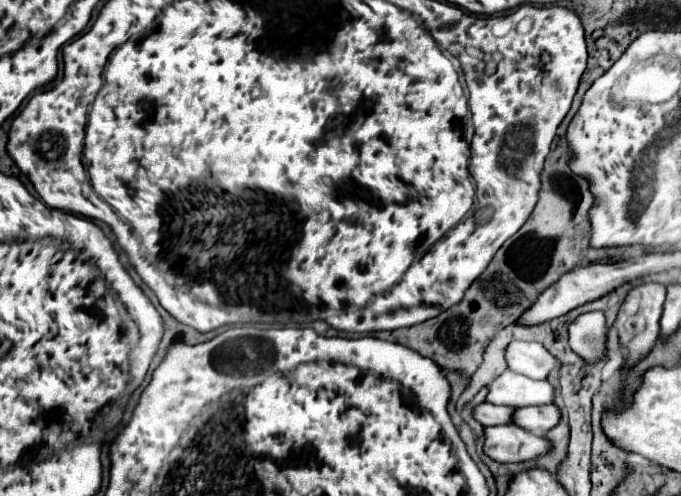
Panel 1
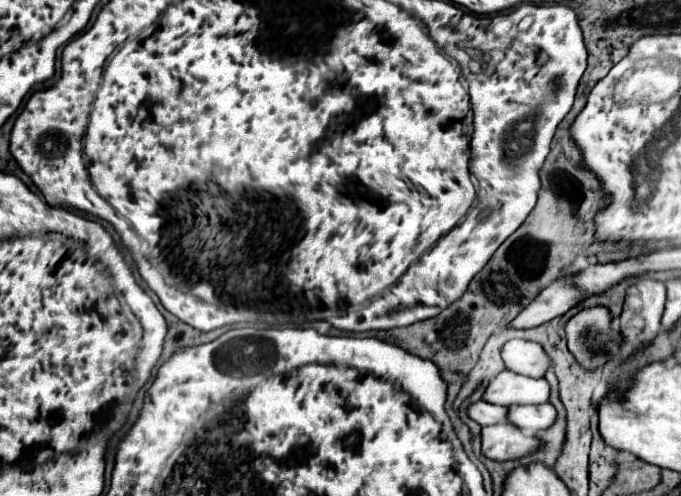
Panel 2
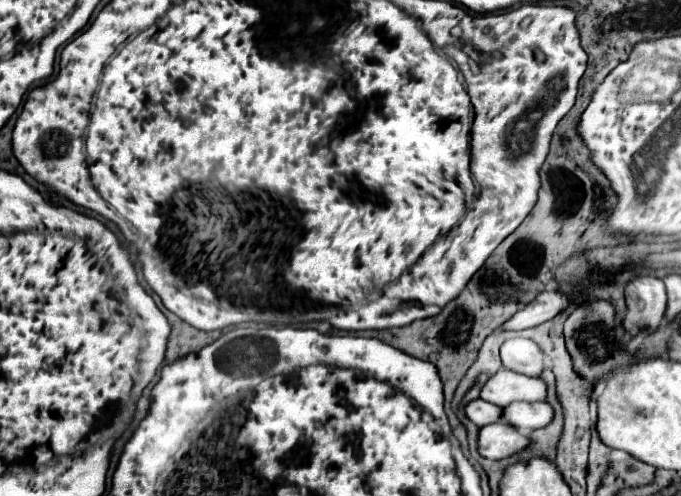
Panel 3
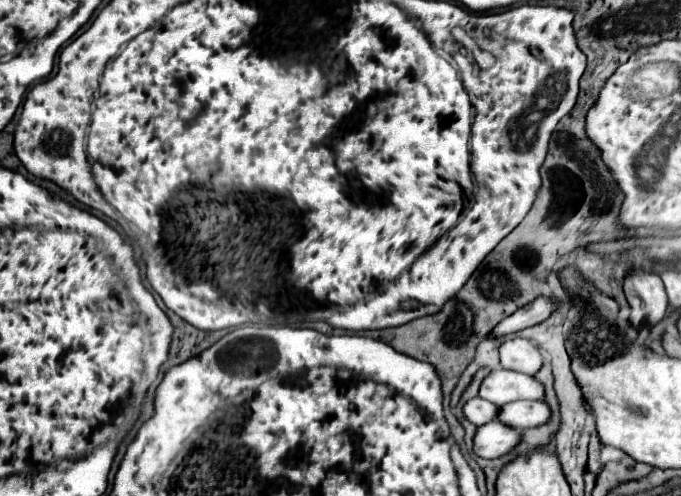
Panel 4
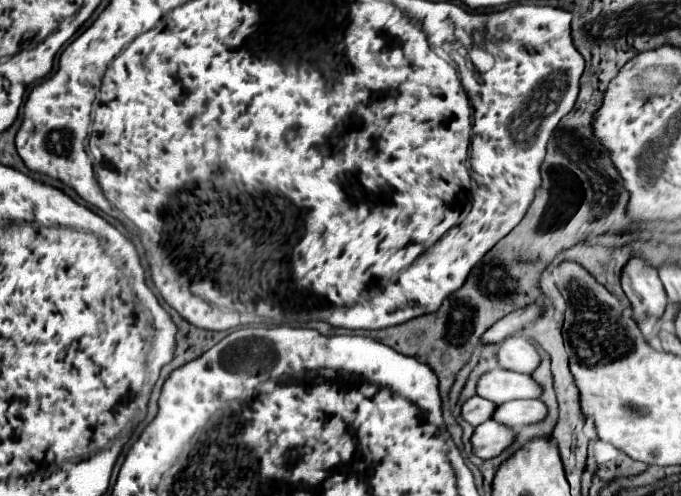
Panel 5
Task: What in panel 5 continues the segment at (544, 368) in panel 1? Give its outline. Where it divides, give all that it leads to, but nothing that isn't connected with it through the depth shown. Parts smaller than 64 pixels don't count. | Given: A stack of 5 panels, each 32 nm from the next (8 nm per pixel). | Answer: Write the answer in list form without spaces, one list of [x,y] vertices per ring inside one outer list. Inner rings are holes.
[[[508,336],[498,348],[498,364],[506,370],[532,374],[540,364],[540,354],[528,338]]]

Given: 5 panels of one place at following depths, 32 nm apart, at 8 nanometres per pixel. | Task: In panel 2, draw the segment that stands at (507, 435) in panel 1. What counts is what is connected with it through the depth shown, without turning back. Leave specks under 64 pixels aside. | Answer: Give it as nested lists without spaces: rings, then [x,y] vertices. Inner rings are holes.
[[[494,424],[482,428],[482,454],[490,460],[520,460],[542,448],[542,440],[536,436],[524,436],[514,424]]]

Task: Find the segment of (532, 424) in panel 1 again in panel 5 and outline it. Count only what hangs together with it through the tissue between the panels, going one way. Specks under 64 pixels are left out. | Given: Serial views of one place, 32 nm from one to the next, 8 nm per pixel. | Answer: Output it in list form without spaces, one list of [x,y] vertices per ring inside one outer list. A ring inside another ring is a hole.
[[[512,400],[496,408],[494,420],[506,424],[512,430],[520,430],[526,424],[536,424],[544,420],[546,414],[548,408],[542,400]]]

